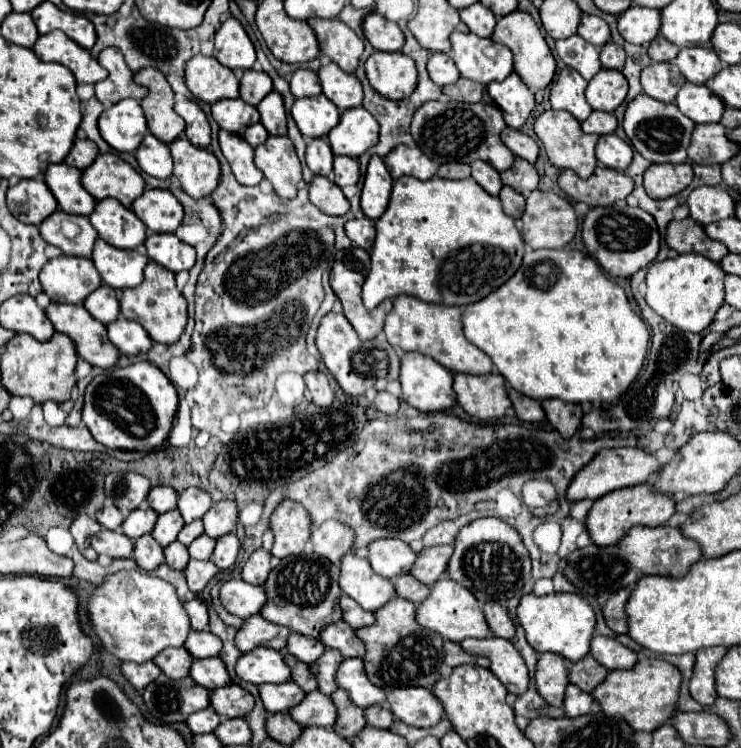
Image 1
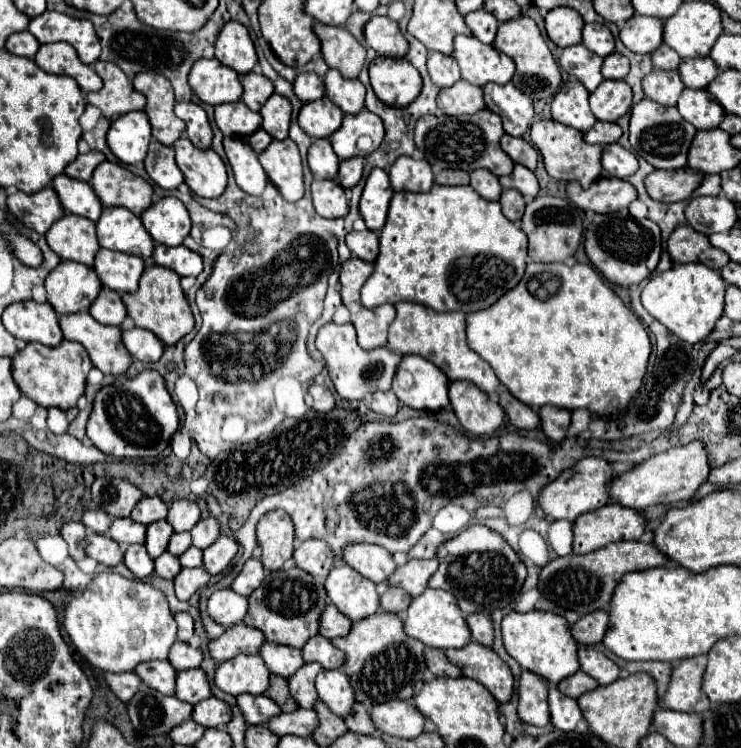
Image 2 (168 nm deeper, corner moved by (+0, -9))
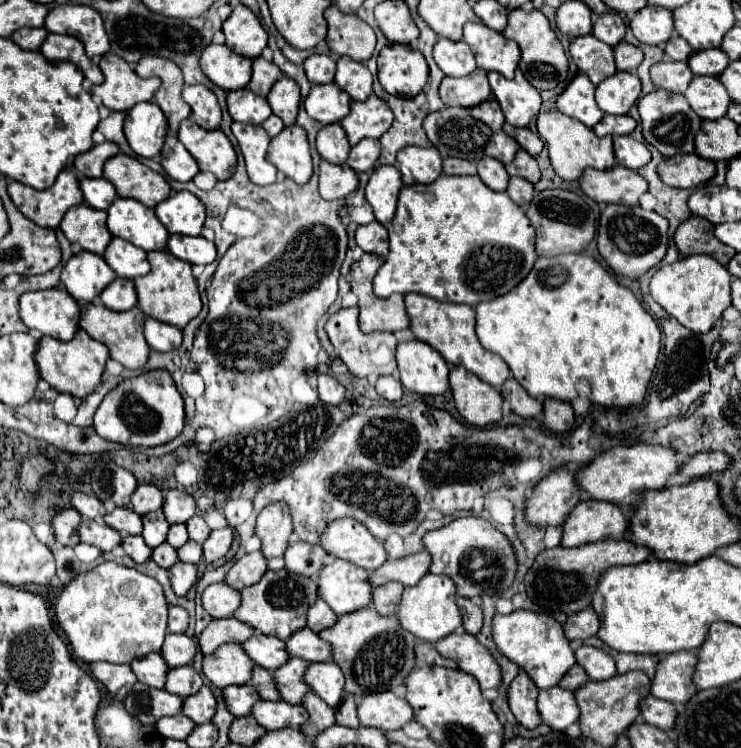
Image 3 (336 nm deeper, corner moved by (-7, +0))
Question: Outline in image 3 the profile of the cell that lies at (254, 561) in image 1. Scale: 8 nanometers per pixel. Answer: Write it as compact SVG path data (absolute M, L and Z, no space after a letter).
M251 552L245 554L243 558L239 558L233 568L227 572L225 582L229 586L233 586L235 590L243 590L247 586L253 586L255 582L259 582L259 578L267 572L267 562L263 558L261 552Z

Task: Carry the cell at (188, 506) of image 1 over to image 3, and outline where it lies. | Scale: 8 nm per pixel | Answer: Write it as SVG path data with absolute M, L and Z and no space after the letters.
M169 490L163 502L163 514L169 524L185 524L191 516L197 514L197 506L191 494L183 490Z

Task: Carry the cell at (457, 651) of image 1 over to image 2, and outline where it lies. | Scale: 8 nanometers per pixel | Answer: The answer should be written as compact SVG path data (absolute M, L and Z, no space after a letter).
M426 649L426 663L428 663L428 669L436 675L436 677L446 677L454 665L448 663L448 657L442 649Z

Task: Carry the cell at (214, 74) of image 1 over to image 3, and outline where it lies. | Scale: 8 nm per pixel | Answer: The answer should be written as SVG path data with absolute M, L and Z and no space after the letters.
M209 44L201 54L203 74L223 90L239 90L251 78L251 60L235 54L225 44Z

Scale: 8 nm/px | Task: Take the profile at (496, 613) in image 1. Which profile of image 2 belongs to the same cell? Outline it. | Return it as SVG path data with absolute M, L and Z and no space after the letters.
M472 613L472 615L466 615L466 619L468 619L468 627L470 627L470 633L472 633L472 639L482 643L482 645L492 647L494 629L492 629L490 615L488 613Z

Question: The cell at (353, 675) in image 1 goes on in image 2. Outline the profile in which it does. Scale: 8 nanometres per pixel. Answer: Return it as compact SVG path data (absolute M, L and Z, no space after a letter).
M322 671L316 677L316 689L320 701L324 701L332 713L344 717L352 711L352 703L356 703L356 693L352 691L352 683L348 683L342 671Z

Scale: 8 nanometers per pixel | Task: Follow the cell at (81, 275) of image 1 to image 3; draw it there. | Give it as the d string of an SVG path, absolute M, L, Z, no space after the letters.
M93 252L75 254L65 264L61 274L65 290L81 304L97 298L113 278L115 272L107 266L103 256L97 256Z

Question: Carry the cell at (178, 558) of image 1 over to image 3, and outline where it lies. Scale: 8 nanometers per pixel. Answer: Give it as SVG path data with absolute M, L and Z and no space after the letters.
M163 542L157 548L153 548L151 560L157 562L161 568L171 568L177 562L177 550L173 546L169 546L167 542Z

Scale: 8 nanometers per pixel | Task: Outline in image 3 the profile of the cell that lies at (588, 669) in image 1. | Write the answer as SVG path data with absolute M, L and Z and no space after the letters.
M575 664L575 666L571 666L571 670L561 678L559 686L573 692L573 690L577 690L579 686L583 686L587 680L589 680L589 678L587 678L587 674L583 672L583 668L581 668L579 664Z

